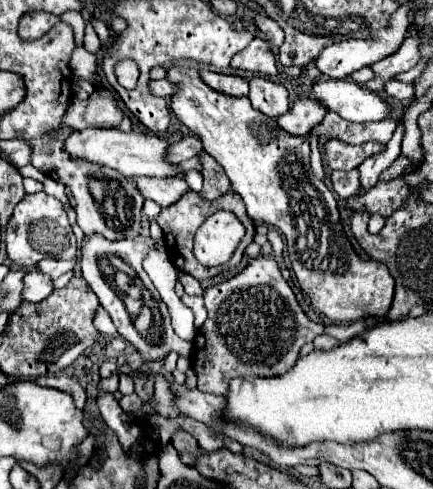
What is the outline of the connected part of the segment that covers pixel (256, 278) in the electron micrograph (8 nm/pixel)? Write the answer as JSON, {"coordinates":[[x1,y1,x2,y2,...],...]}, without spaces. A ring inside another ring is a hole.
{"coordinates":[[256,256,248,260,248,264,230,280,224,280,220,284,214,284,204,290,204,306,208,310,206,324,198,330,192,346,190,364,198,378,198,388,202,392,212,392,218,396,228,394,228,382,232,378,246,378,246,376,280,376,288,372,296,360,298,352,304,344,312,342,318,334,328,334,334,338,352,338,354,334,364,330,364,320,354,322,350,326,320,326,312,322,300,308,292,288,282,278,278,262,272,256]]}

